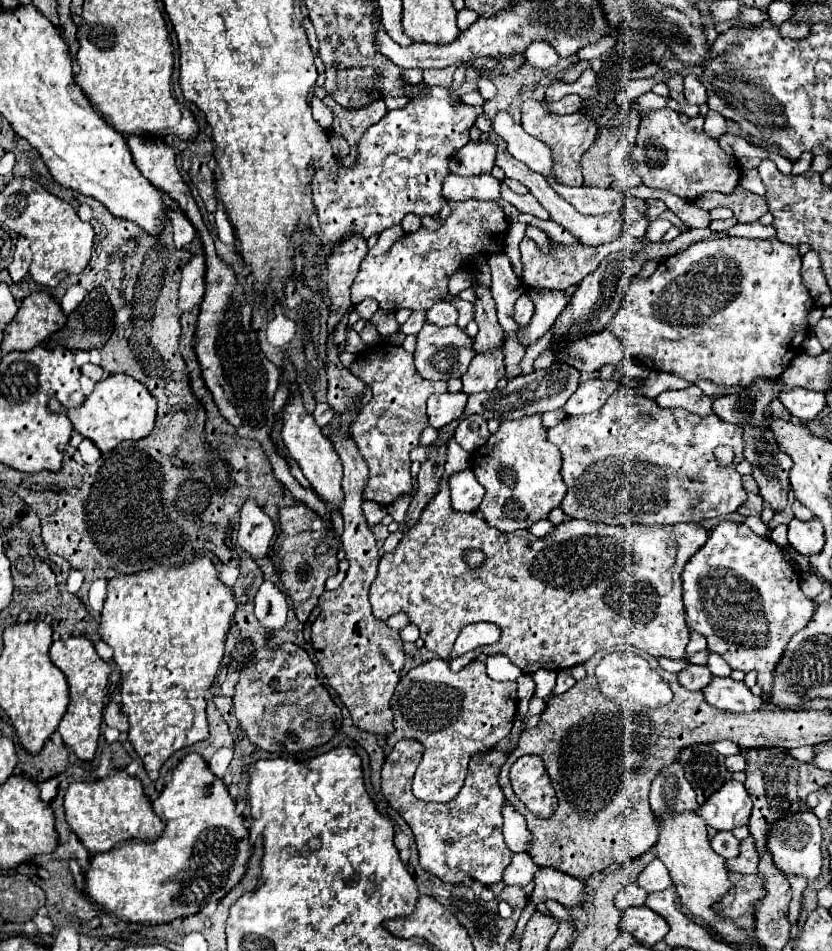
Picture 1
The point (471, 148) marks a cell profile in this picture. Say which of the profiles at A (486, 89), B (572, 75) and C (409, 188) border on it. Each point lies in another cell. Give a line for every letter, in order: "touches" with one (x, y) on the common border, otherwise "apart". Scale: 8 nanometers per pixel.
A: apart
B: apart
C: touches (455, 154)

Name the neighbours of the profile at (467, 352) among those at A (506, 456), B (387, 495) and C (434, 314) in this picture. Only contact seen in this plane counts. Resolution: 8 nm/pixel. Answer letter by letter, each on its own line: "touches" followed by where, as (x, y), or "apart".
A: apart
B: touches (421, 375)
C: touches (439, 326)

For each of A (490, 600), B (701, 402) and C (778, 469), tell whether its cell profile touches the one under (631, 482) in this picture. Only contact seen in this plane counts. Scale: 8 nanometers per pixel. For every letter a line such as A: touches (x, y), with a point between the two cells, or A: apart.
A: touches (633, 523)
B: touches (681, 407)
C: touches (736, 424)

